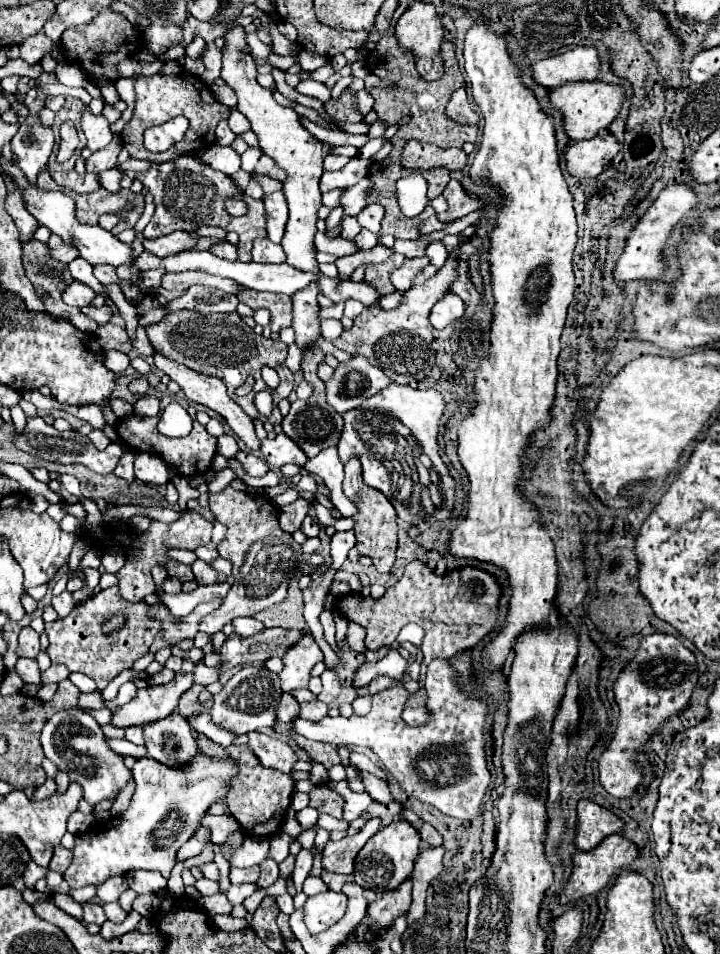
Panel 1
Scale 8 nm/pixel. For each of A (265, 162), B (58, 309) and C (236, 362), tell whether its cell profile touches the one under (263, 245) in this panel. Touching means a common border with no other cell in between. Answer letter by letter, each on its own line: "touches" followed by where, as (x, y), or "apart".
A: apart
B: apart
C: apart

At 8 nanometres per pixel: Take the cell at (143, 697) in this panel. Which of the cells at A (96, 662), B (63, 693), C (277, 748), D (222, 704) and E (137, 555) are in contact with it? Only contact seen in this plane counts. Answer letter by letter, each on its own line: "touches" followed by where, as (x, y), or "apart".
A: apart
B: apart
C: apart
D: apart
E: apart

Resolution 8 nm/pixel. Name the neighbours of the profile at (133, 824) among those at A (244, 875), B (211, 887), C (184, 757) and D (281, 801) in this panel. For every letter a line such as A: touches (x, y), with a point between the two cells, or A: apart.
A: apart
B: apart
C: touches (172, 767)
D: touches (224, 758)

